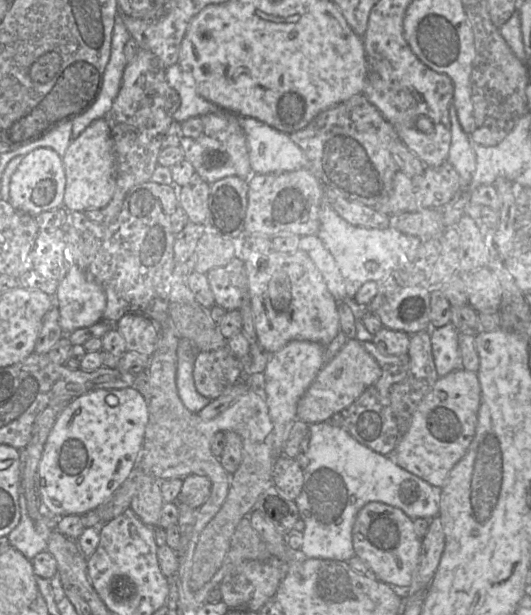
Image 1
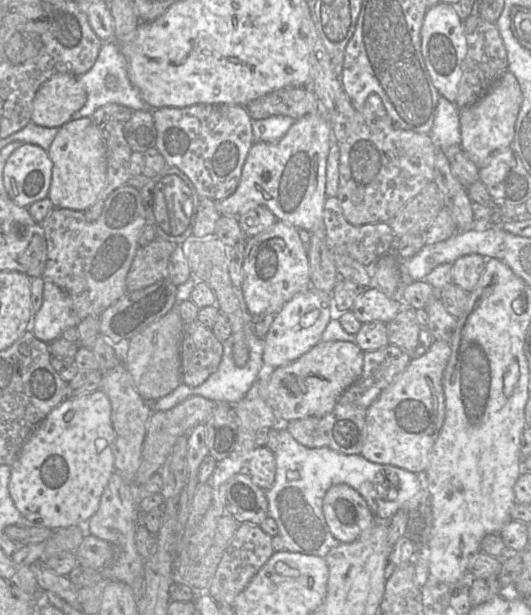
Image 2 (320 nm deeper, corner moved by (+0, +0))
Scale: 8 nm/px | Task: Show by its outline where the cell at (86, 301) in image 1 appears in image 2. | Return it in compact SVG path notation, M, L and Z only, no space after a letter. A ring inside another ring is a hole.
M44 279L43 302L33 316L32 333L50 343L69 327L78 326L81 318L71 297L50 279Z

